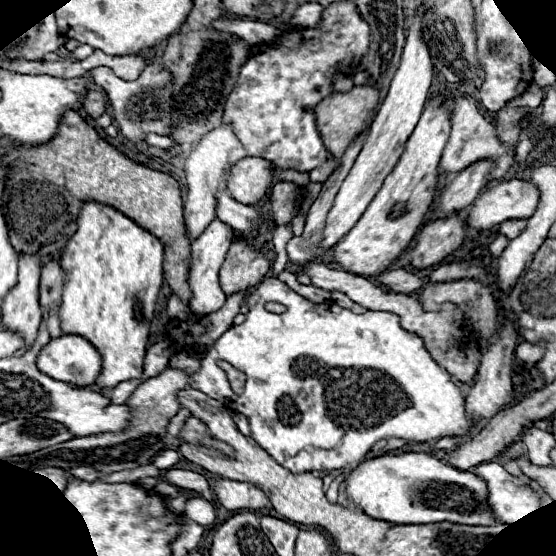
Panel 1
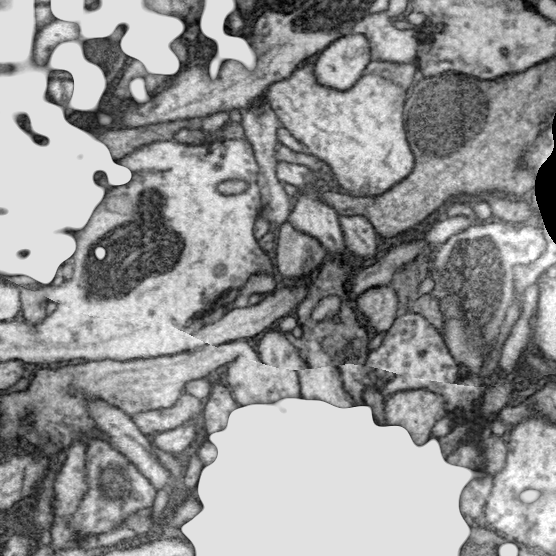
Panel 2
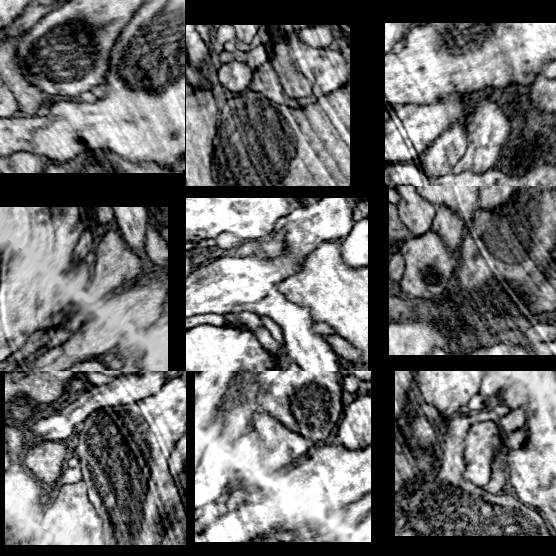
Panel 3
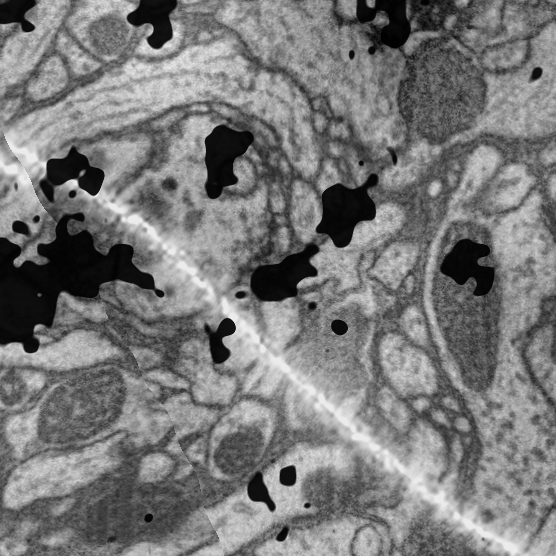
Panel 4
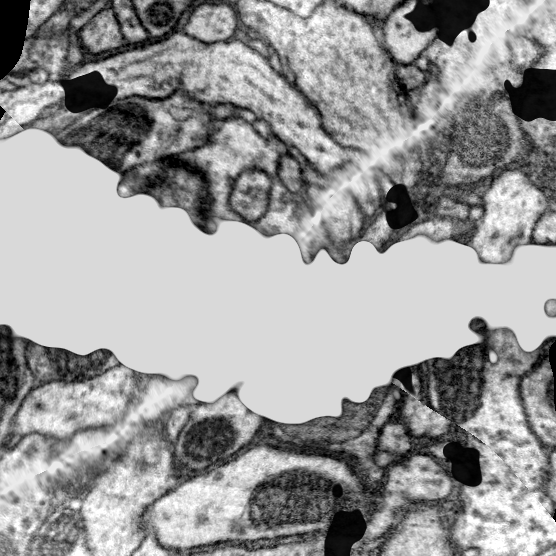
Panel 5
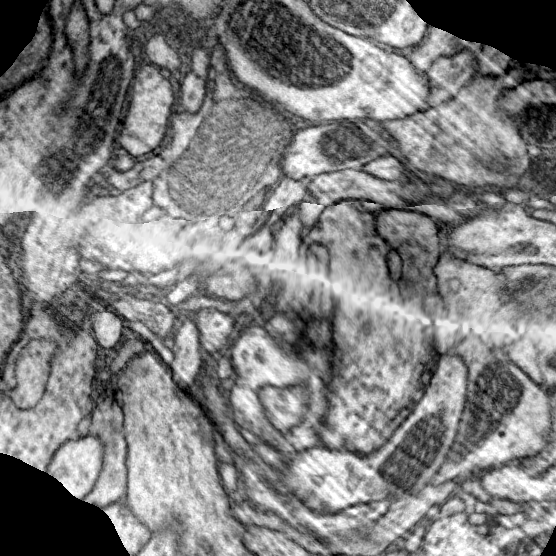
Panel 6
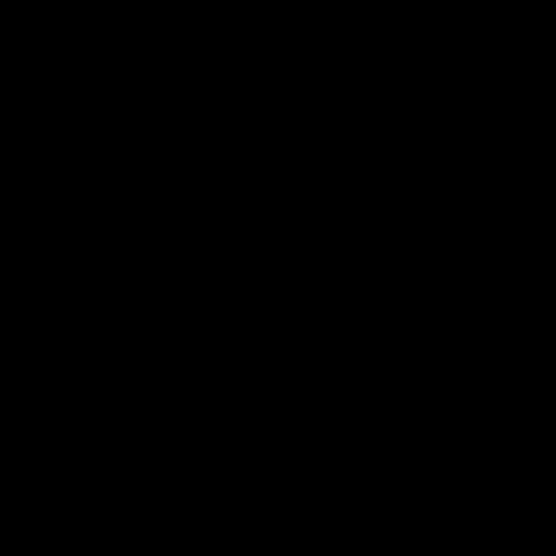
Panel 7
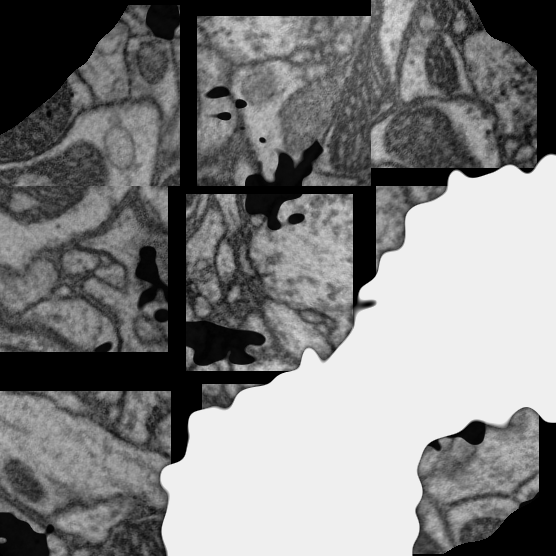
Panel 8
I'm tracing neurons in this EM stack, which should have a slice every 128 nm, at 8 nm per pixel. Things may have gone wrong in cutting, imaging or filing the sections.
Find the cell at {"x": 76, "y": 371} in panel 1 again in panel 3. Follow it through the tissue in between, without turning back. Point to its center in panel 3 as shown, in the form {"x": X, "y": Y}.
{"x": 363, "y": 247}

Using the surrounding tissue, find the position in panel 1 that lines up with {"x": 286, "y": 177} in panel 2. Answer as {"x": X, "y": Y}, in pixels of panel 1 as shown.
{"x": 183, "y": 333}

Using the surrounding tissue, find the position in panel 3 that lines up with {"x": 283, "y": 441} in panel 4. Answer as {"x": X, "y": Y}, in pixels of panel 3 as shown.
{"x": 476, "y": 267}

